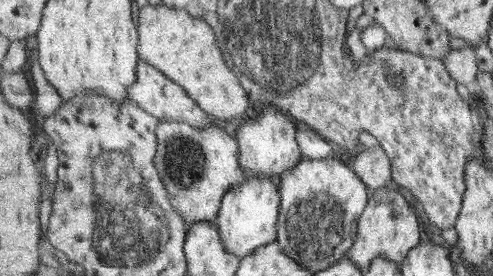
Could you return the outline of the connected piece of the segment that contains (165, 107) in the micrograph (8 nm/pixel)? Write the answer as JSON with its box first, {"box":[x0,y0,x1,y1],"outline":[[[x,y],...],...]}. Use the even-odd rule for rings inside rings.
{"box":[129,59,222,128],"outline":[[[140,59],[137,68],[137,81],[129,88],[129,99],[134,101],[143,110],[158,117],[160,121],[181,121],[197,128],[222,125],[222,121],[209,116],[199,103],[187,92],[183,85],[177,84],[166,76],[161,70]]]}

